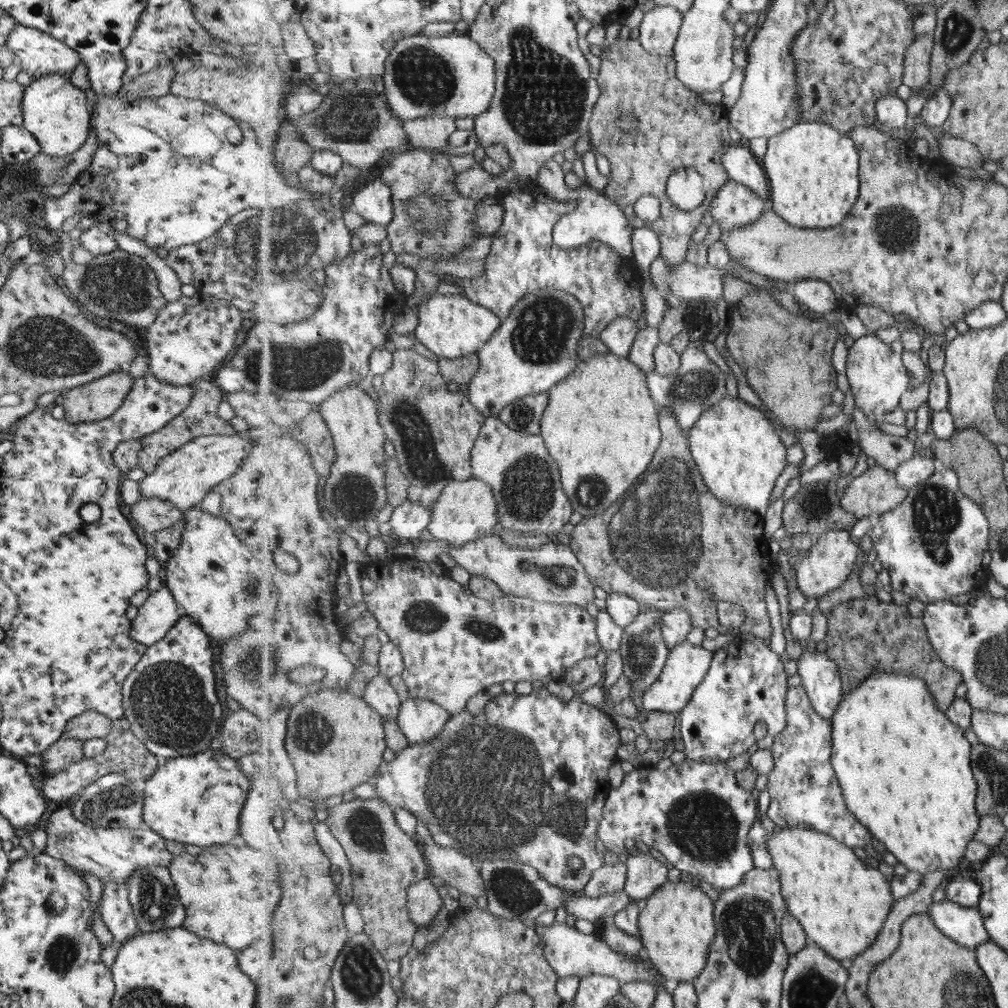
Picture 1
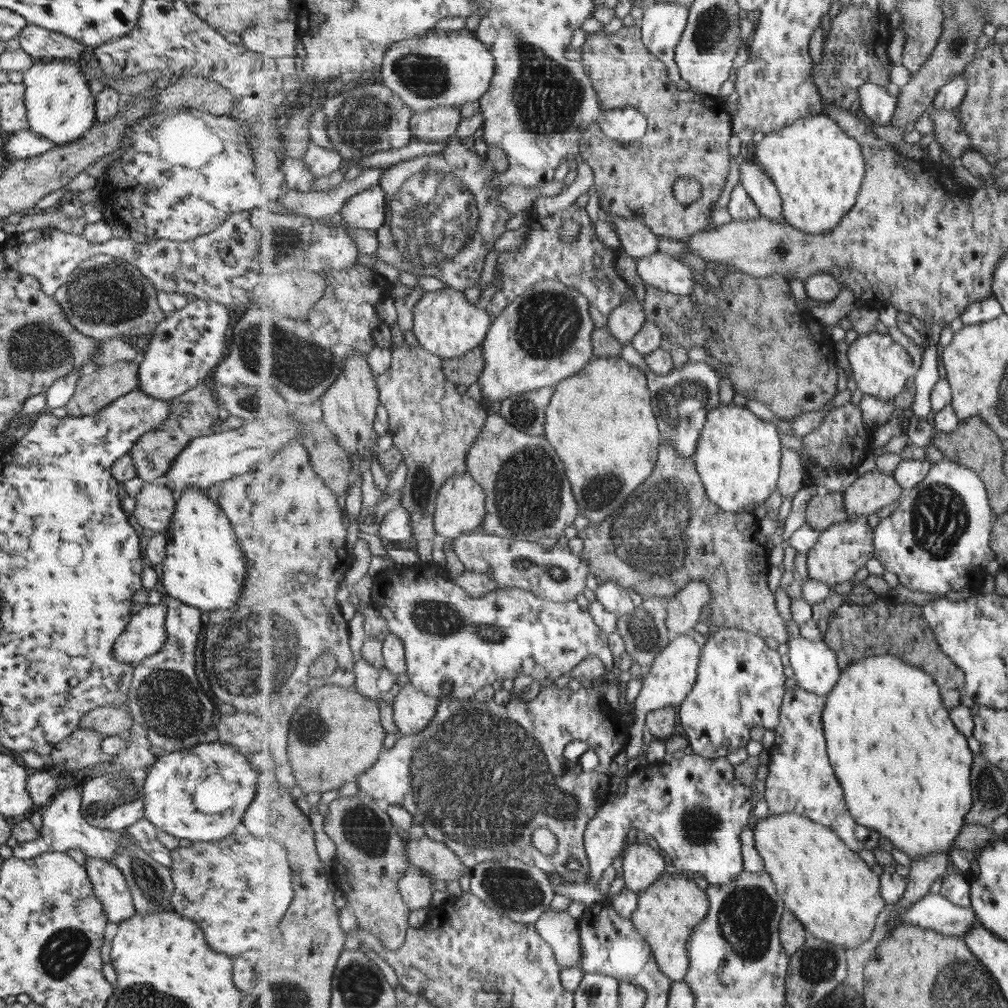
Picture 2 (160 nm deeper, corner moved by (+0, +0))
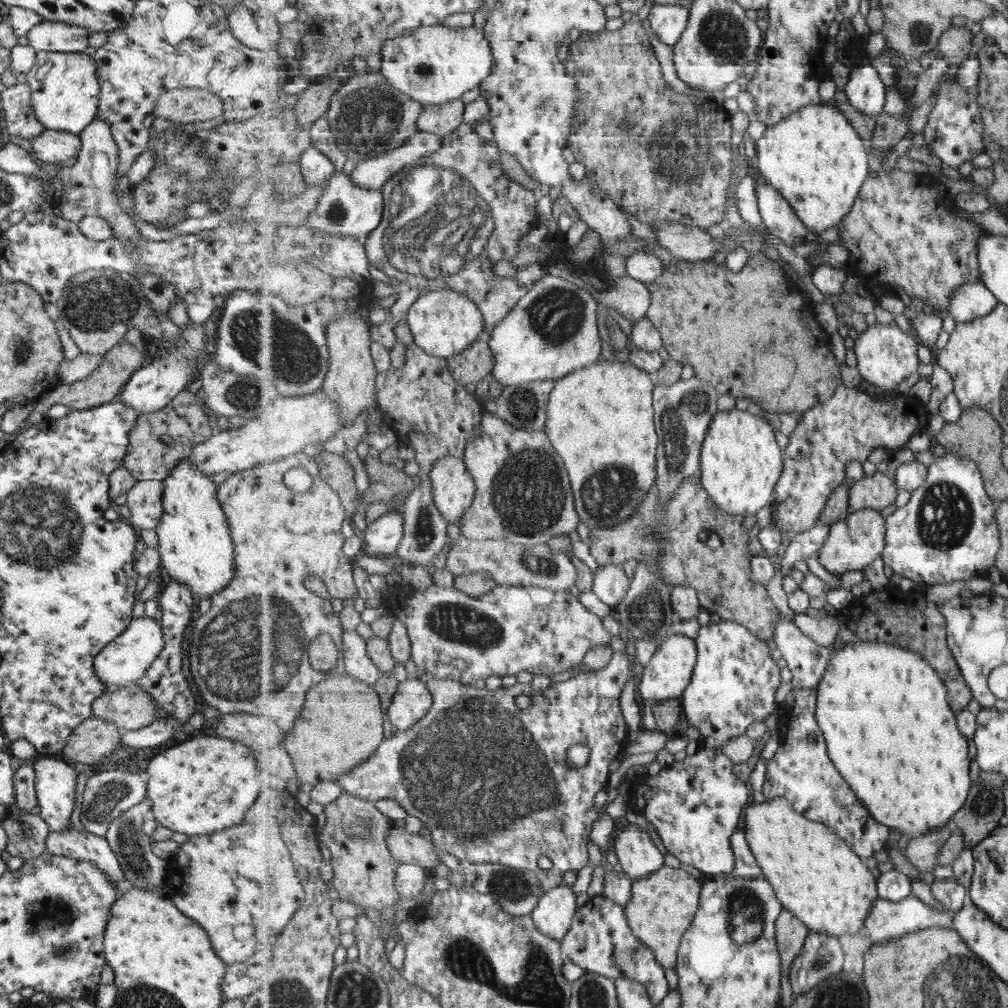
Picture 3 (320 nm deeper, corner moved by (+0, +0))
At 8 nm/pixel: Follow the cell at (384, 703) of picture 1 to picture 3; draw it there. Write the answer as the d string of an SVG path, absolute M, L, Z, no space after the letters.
M355 631L344 632L343 654L346 672L364 683L376 686L383 672L374 664L367 650L368 640Z

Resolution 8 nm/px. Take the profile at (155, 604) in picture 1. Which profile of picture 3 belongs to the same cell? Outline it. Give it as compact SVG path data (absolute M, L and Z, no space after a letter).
M136 617L125 627L113 641L109 642L97 656L93 657L92 667L94 675L113 691L121 688L125 682L138 682L145 674L145 669L155 660L163 648L163 633L153 618Z

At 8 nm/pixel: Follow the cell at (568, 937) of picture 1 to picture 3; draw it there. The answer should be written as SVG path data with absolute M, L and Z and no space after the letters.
M562 884L544 891L531 915L545 934L563 942L577 911L576 890Z

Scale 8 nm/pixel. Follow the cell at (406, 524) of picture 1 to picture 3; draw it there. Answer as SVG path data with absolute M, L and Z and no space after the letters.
M398 512L385 513L366 527L363 551L379 556L394 554L404 534L404 515Z

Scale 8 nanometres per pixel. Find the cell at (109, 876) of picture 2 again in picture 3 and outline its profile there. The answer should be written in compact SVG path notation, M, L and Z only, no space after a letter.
M70 825L61 832L49 832L44 840L45 851L51 855L65 856L73 860L87 860L93 863L114 884L121 896L117 883L124 878L120 866L104 837L79 831Z

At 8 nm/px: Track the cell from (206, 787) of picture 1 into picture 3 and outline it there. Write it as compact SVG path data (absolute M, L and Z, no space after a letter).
M205 734L145 760L141 767L155 822L187 837L211 834L239 824L247 808L266 787L273 792L271 773L257 778L255 765L263 758L240 742Z

